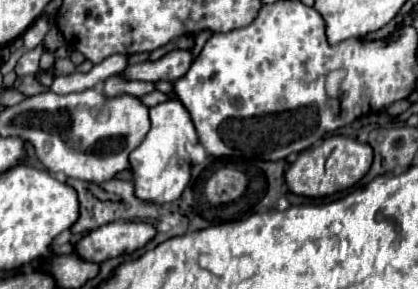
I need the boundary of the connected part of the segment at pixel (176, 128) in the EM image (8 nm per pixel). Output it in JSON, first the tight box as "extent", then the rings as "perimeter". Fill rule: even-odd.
{"extent":[129,98,197,204],"perimeter":[[[177,98],[149,108],[149,120],[151,120],[151,130],[147,132],[145,140],[129,156],[133,182],[135,182],[135,194],[137,198],[155,202],[155,204],[173,202],[183,194],[185,186],[189,184],[191,162],[185,152],[185,146],[197,142],[197,132],[189,112]]]}

